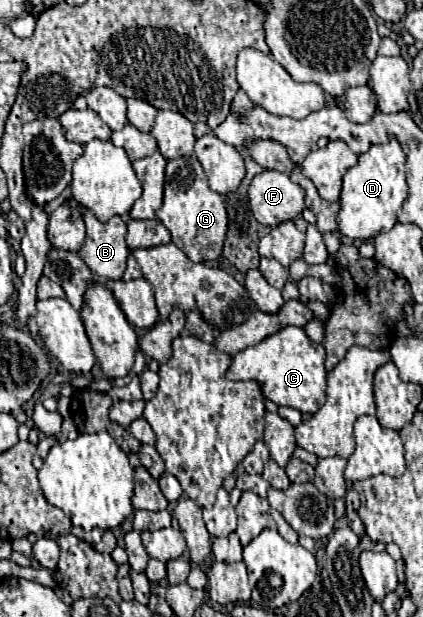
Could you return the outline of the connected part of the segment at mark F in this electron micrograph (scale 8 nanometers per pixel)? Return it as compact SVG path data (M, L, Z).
M280 171L256 175L248 187L248 199L256 221L268 227L292 221L304 211L304 189Z

